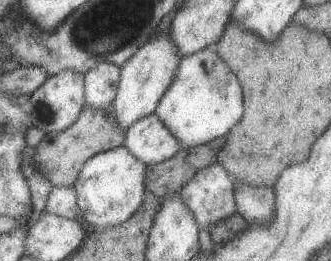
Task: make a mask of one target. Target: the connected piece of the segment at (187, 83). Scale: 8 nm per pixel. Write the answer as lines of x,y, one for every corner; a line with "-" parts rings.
216,48
184,57
177,80
156,112
183,142
185,149
204,145
229,134
245,116
245,96
239,76
229,68

